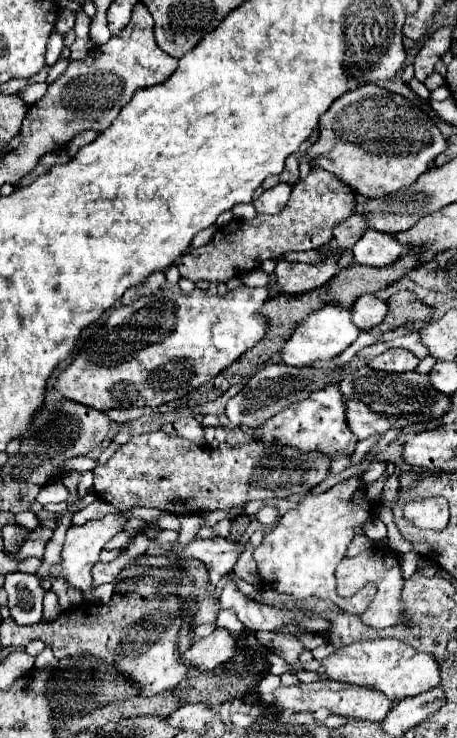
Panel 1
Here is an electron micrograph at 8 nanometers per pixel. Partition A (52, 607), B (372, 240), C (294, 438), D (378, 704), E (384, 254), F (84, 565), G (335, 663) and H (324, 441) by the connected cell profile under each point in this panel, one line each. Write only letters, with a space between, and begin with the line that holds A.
A
B E
C H
D
F
G

